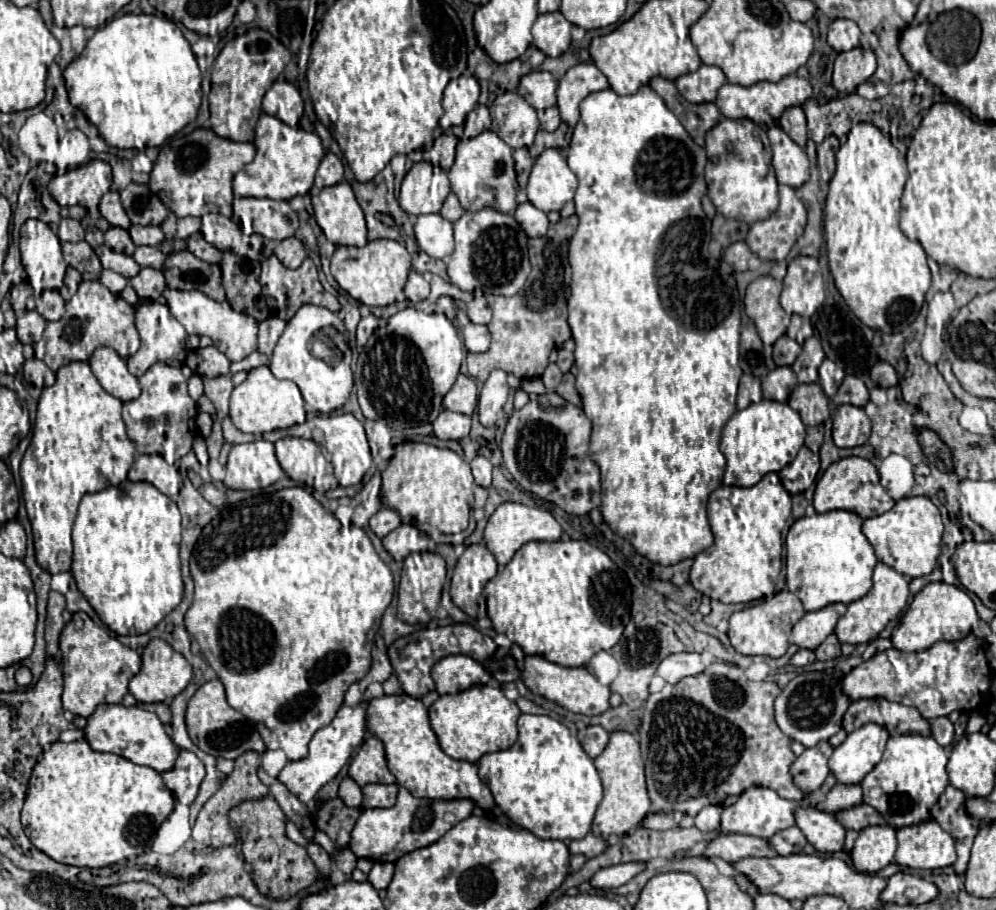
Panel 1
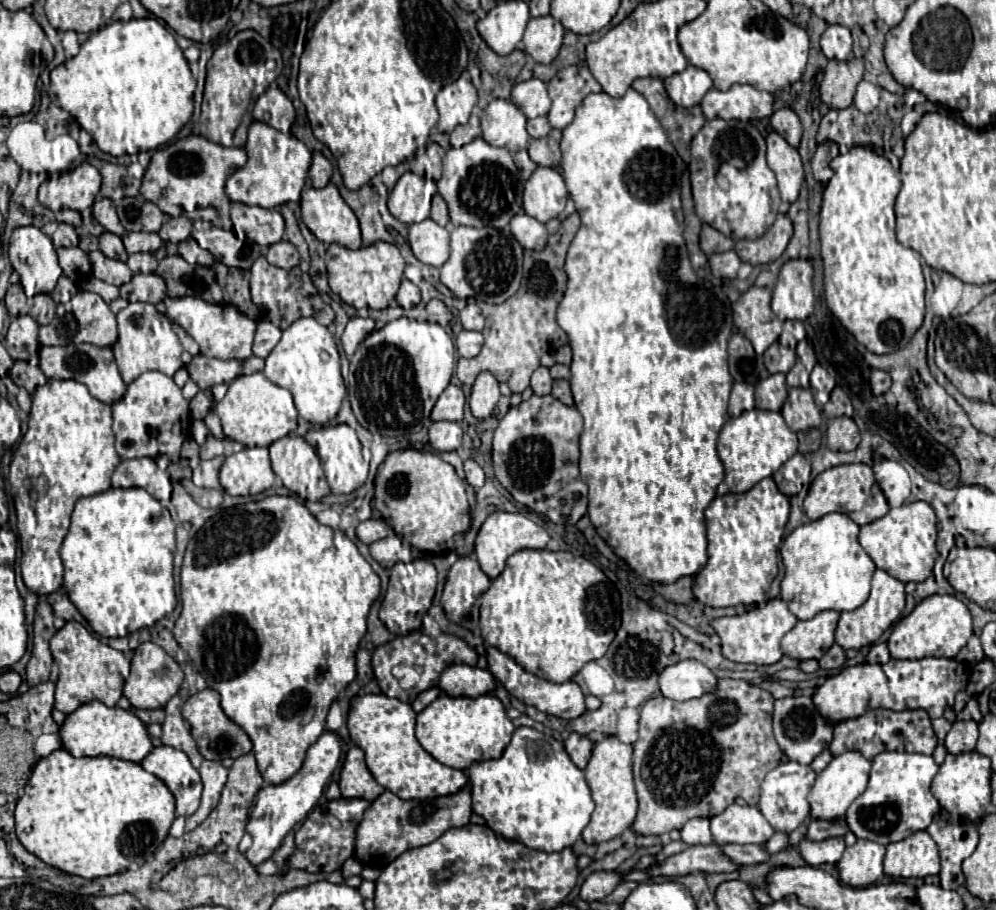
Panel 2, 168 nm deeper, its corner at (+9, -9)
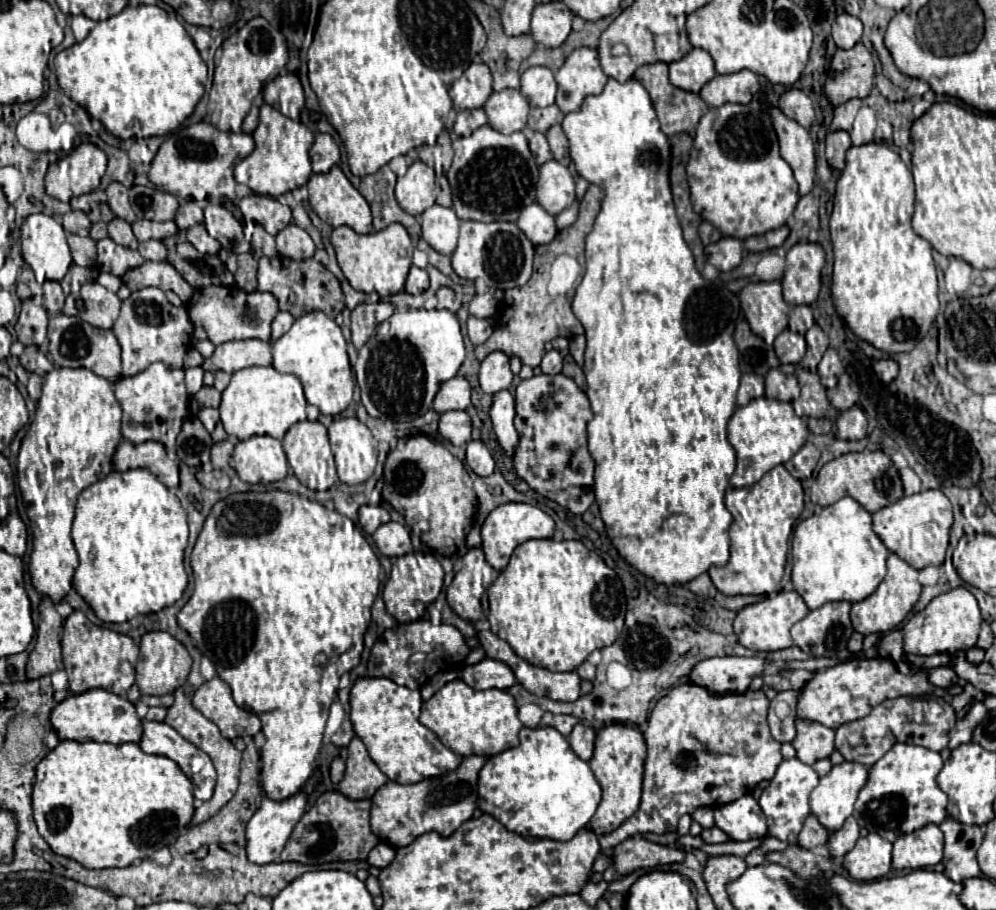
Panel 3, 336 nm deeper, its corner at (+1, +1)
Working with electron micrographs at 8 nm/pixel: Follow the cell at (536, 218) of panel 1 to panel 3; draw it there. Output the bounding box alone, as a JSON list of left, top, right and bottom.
[516,203,558,245]

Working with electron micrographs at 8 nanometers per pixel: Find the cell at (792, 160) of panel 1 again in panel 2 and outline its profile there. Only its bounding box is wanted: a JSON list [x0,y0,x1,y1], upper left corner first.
[768,133,804,203]

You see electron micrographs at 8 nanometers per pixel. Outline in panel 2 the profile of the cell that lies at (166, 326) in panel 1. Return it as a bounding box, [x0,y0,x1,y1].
[112,303,184,383]

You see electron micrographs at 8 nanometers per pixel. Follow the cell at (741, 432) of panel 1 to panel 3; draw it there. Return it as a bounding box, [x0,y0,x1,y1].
[728,397,808,487]

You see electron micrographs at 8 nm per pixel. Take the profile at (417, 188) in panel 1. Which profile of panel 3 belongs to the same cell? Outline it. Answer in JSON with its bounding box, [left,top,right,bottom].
[396,161,436,215]

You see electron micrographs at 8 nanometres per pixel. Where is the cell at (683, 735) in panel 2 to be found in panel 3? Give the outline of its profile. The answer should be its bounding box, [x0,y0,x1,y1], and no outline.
[599,683,782,851]

